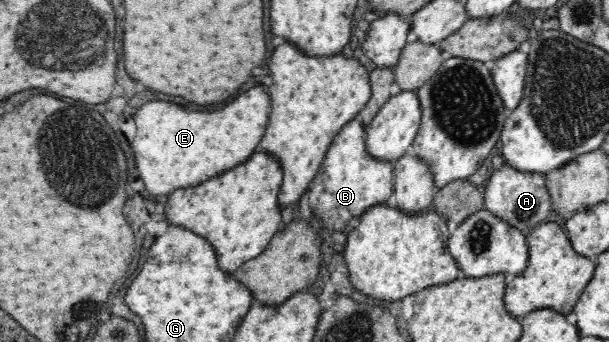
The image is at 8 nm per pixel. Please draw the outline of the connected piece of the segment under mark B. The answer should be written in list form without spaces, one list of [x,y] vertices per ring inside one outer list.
[[[359,118],[348,121],[332,139],[319,173],[312,180],[309,192],[305,196],[311,213],[324,224],[322,228],[328,228],[334,234],[336,231],[336,234],[341,235],[350,219],[360,217],[366,209],[379,204],[397,206],[392,164],[370,157],[365,142],[365,126]]]

